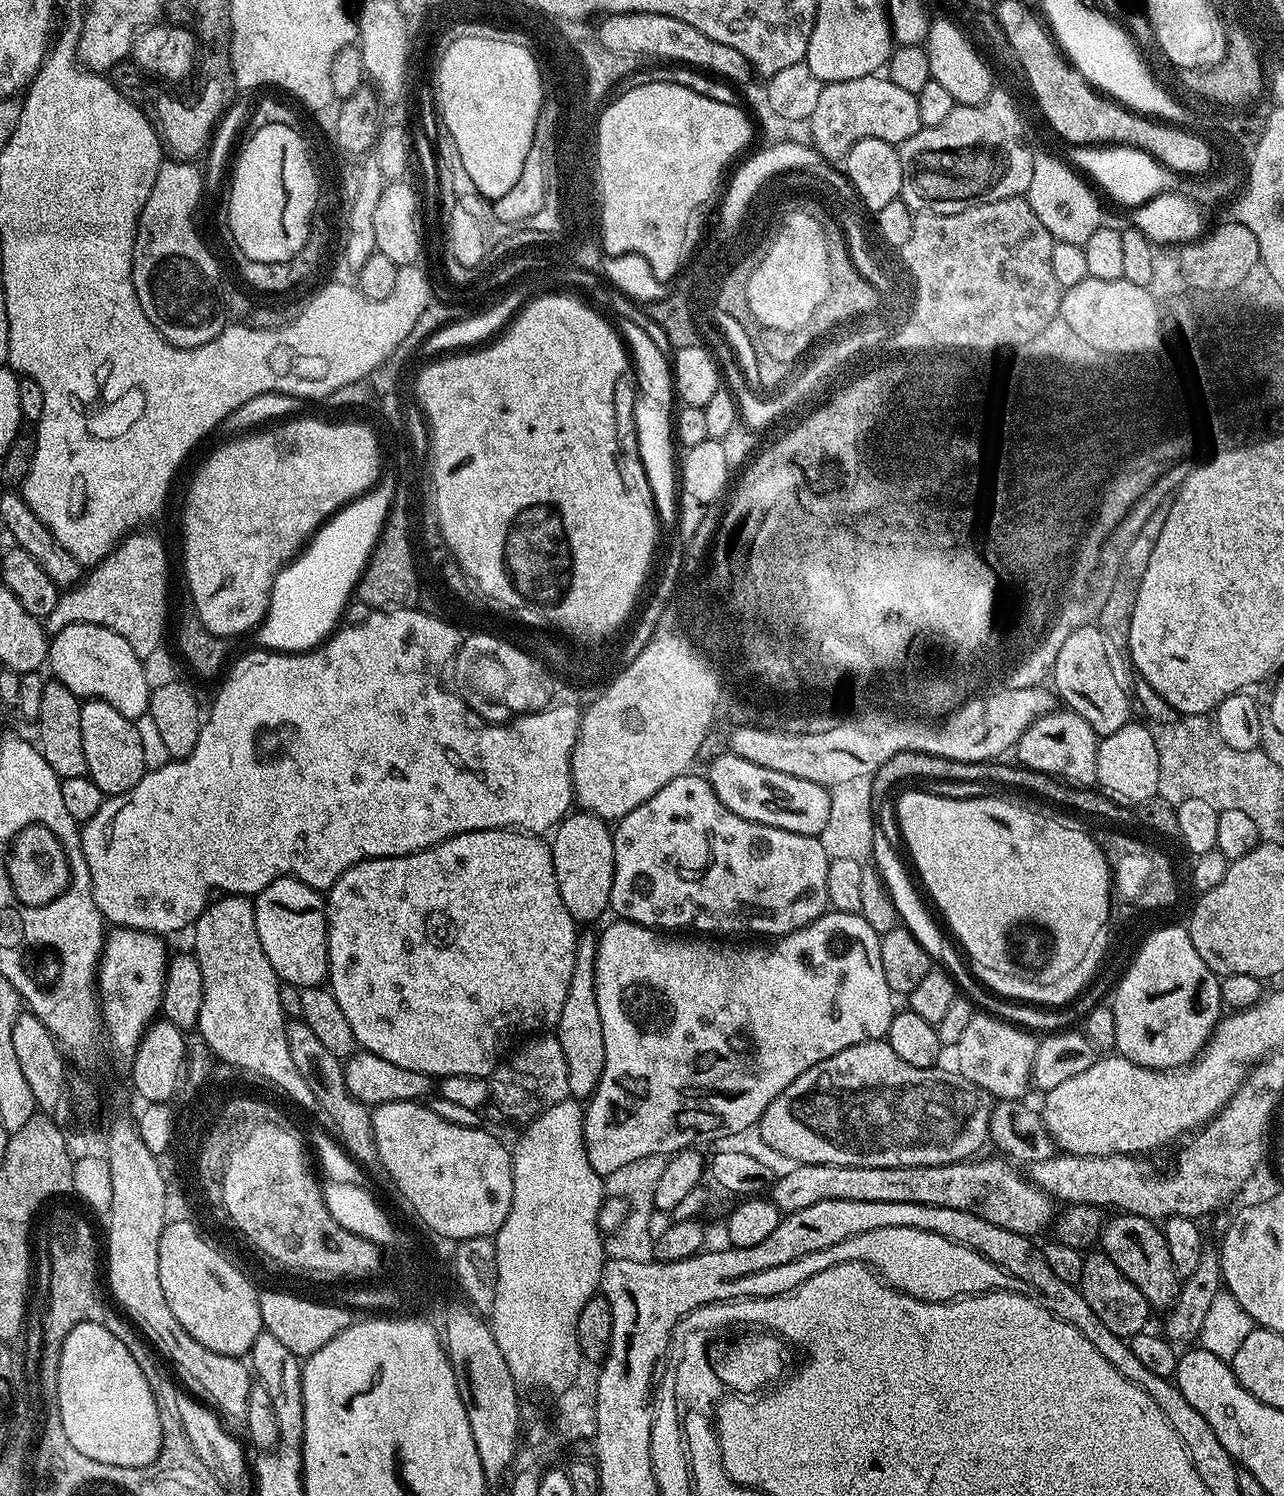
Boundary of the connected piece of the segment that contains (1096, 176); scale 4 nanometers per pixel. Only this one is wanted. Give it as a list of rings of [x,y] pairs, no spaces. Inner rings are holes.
[[[1073,145],[1067,149],[1067,161],[1089,181],[1095,182],[1116,202],[1133,208],[1144,203],[1148,190],[1160,193],[1175,187],[1177,173],[1169,171],[1149,152],[1128,145]],[[1145,188],[1152,188],[1145,190]]]

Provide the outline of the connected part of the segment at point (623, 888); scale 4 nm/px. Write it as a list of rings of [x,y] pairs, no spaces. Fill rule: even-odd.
[[[685,774],[674,778],[674,782],[666,782],[654,798],[646,798],[642,806],[630,810],[621,820],[615,821],[612,841],[614,842],[614,882],[612,891],[617,901],[621,900],[632,912],[640,912],[638,923],[647,928],[657,930],[684,930],[680,928],[697,928],[700,934],[716,934],[719,928],[733,928],[736,932],[752,932],[757,928],[768,938],[779,938],[788,935],[789,932],[798,930],[829,911],[830,905],[826,894],[826,870],[830,859],[828,851],[824,849],[824,843],[815,836],[806,834],[794,834],[790,830],[782,830],[774,826],[759,824],[753,820],[742,818],[734,814],[714,794],[714,790],[708,785],[703,775],[692,776]]]

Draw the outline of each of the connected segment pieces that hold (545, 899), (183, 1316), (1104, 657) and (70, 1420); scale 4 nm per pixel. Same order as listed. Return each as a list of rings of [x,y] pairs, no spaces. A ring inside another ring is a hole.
[[[491,828],[490,830],[474,830],[463,832],[457,836],[446,838],[441,844],[427,848],[421,852],[415,852],[409,856],[383,856],[377,860],[364,860],[355,864],[350,870],[346,870],[332,883],[332,887],[326,892],[326,911],[328,913],[328,979],[327,987],[332,989],[334,998],[338,998],[338,1006],[342,1006],[342,1014],[346,1014],[346,1022],[350,1022],[350,1030],[354,1030],[354,1038],[357,1045],[365,1052],[372,1052],[379,1058],[386,1058],[403,1069],[420,1071],[433,1078],[445,1076],[483,1076],[491,1077],[505,1059],[504,1051],[512,1044],[515,1036],[527,1037],[529,1034],[540,1034],[545,1030],[555,1029],[556,1023],[562,1018],[562,1006],[566,1003],[566,990],[570,990],[570,974],[574,970],[576,961],[576,938],[578,925],[576,919],[566,910],[566,902],[562,902],[562,894],[558,890],[558,878],[556,867],[552,861],[552,849],[544,844],[539,835],[529,834],[523,830],[509,830],[506,828]]]
[[[189,1219],[164,1225],[164,1233],[158,1246],[158,1278],[162,1278],[162,1294],[166,1294],[170,1310],[174,1310],[174,1318],[182,1322],[182,1330],[202,1342],[202,1346],[218,1354],[247,1357],[262,1330],[260,1303],[253,1299],[249,1277],[244,1272],[240,1273],[214,1245],[207,1244],[193,1224]]]
[[[1096,624],[1074,630],[1074,634],[1062,642],[1062,650],[1058,650],[1052,667],[1050,684],[1063,707],[1086,718],[1100,738],[1114,734],[1114,730],[1122,730],[1122,726],[1130,723],[1131,716],[1128,715],[1134,709],[1129,689],[1120,685],[1115,667],[1117,665],[1108,650],[1108,642]]]
[[[84,1321],[74,1326],[70,1330],[70,1334],[66,1335],[65,1342],[62,1344],[61,1366],[58,1369],[58,1403],[61,1407],[62,1430],[66,1430],[66,1438],[70,1438],[70,1446],[74,1446],[74,1450],[78,1450],[78,1454],[86,1454],[86,1458],[94,1458],[94,1462],[102,1462],[110,1466],[130,1466],[131,1468],[141,1468],[154,1462],[154,1458],[158,1458],[162,1446],[162,1422],[158,1418],[158,1406],[154,1402],[152,1387],[150,1382],[146,1382],[146,1374],[142,1374],[138,1363],[134,1362],[133,1355],[110,1332],[104,1322]]]

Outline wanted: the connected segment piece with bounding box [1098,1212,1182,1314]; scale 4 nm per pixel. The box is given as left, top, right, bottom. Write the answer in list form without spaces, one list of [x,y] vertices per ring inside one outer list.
[[[1120,1212],[1112,1221],[1103,1225],[1098,1237],[1099,1247],[1142,1290],[1142,1298],[1146,1298],[1149,1309],[1167,1313],[1169,1308],[1176,1304],[1180,1296],[1181,1277],[1174,1270],[1174,1262],[1170,1262],[1170,1246],[1166,1246],[1161,1225],[1154,1220],[1147,1220],[1141,1216],[1135,1216],[1129,1212]]]

